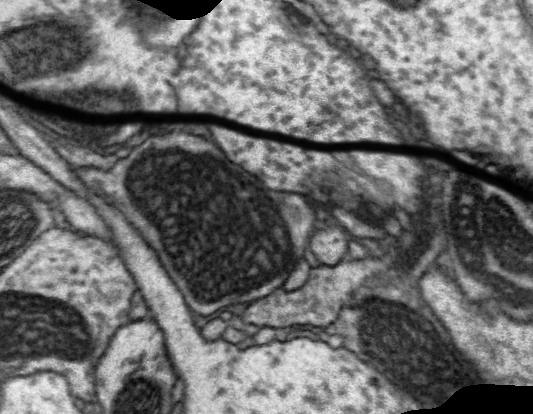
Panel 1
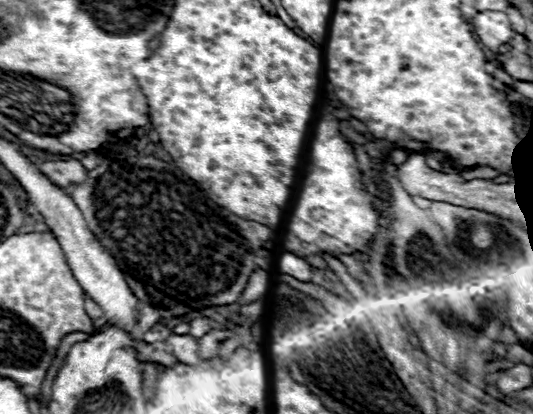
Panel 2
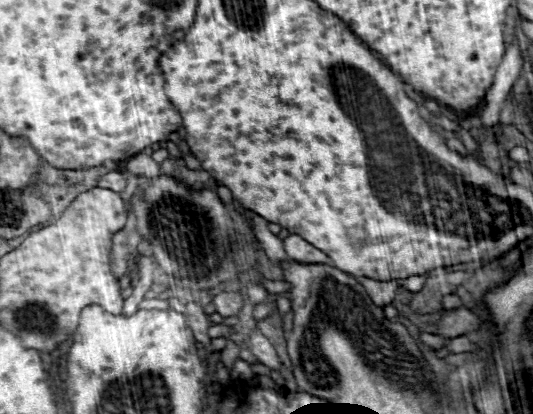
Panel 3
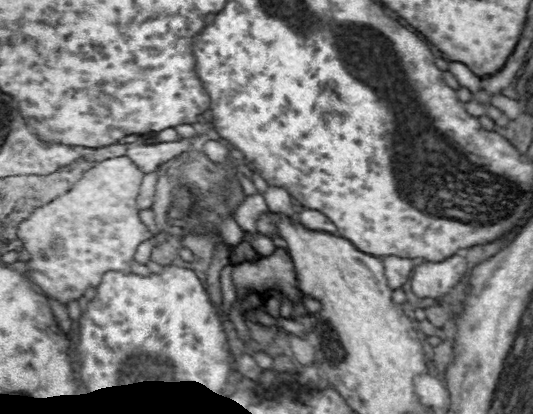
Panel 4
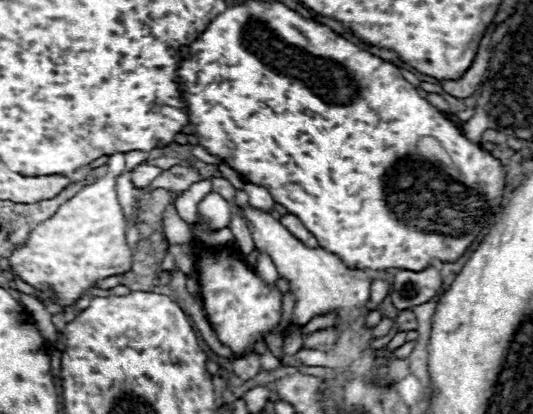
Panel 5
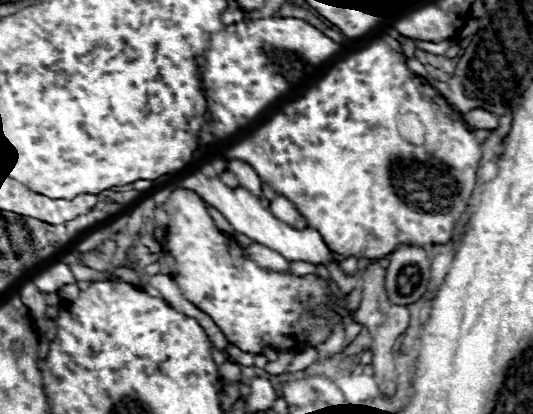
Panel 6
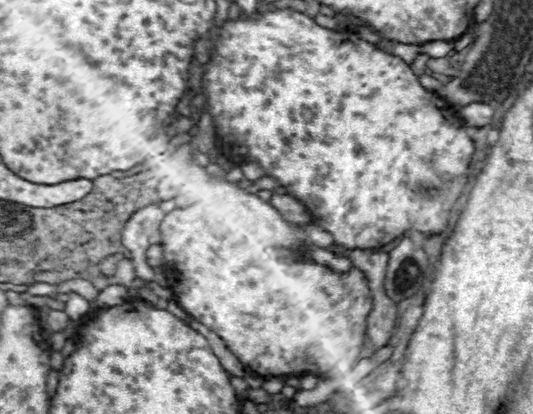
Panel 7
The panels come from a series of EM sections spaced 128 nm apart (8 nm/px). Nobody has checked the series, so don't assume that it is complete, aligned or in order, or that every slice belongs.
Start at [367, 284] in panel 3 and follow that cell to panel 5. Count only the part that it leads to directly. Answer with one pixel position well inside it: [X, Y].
[381, 288]

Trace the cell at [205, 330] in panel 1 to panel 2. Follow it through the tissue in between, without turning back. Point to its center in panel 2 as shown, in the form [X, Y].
[184, 346]

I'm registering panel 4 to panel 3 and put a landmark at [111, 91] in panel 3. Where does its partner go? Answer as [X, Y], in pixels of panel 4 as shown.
[139, 69]

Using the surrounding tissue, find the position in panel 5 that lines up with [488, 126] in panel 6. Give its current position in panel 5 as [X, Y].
[503, 143]

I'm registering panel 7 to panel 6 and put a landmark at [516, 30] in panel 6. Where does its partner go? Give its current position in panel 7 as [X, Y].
[523, 42]

